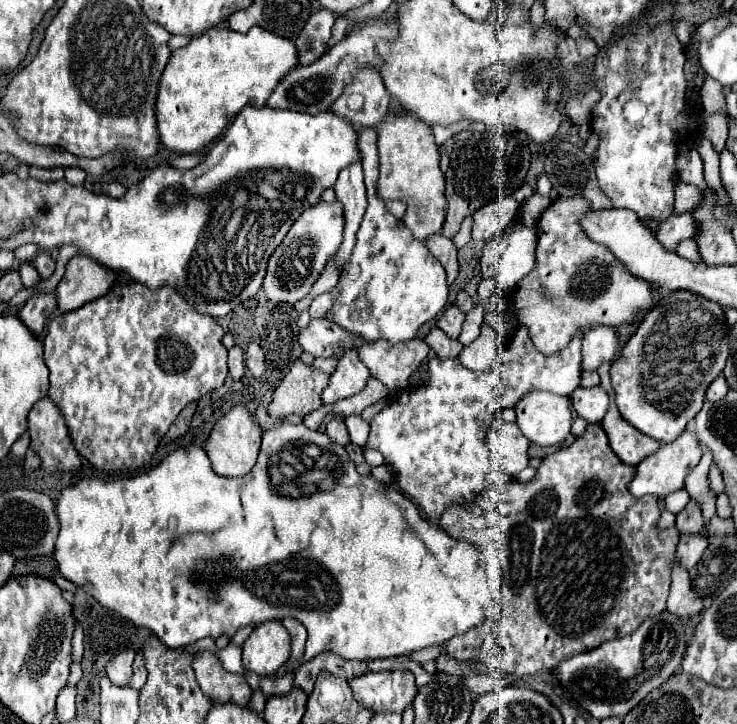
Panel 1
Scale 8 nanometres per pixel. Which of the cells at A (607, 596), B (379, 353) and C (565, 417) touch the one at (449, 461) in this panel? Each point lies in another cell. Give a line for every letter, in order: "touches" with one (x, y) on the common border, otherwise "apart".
A: touches (460, 505)
B: touches (400, 391)
C: touches (543, 390)

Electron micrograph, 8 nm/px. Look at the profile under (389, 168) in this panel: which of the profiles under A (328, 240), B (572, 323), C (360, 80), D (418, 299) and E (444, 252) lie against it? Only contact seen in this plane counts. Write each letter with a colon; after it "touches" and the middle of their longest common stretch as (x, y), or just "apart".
A: apart
B: apart
C: touches (382, 118)
D: touches (378, 167)
E: touches (431, 235)

